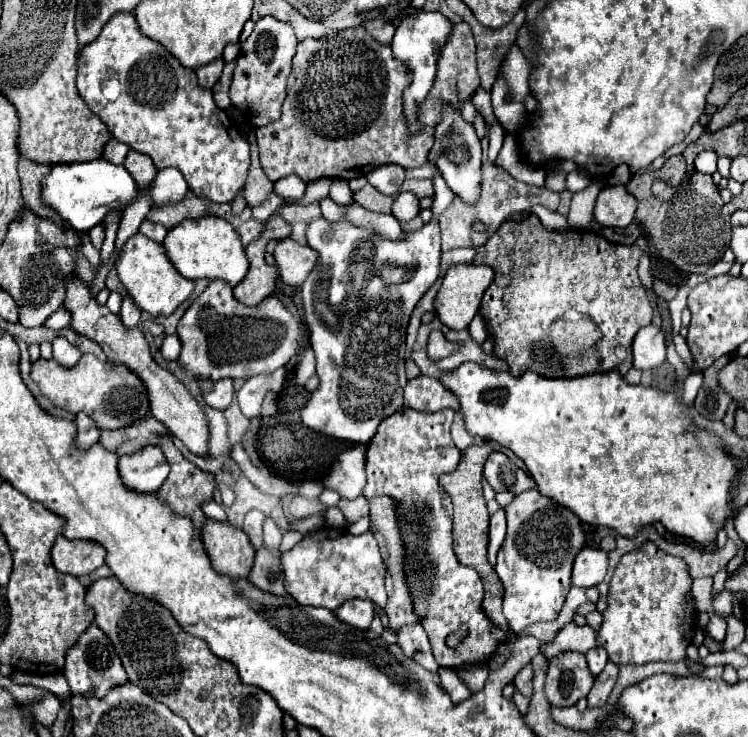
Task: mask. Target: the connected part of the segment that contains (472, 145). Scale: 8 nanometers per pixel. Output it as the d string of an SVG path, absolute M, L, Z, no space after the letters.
M450 102L442 104L442 118L434 126L434 146L428 152L428 164L436 166L450 190L456 196L464 198L468 204L474 204L480 194L480 156L480 138L474 126L462 118L462 112L458 112L456 106L452 106Z

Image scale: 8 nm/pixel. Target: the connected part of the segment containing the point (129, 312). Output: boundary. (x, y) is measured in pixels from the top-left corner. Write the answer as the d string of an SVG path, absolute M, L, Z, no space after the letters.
M130 296L124 298L124 304L122 304L122 310L120 310L120 320L126 328L134 328L138 326L138 320L140 320L140 308L136 308L136 304L130 300Z

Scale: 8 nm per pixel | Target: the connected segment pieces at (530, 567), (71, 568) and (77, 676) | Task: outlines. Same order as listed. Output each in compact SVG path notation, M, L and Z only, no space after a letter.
M536 488L518 494L504 510L508 532L498 552L496 574L504 584L502 612L510 628L518 634L530 624L554 620L558 616L572 584L572 560L586 544L586 536L576 514L542 496Z
M58 536L52 546L54 566L72 576L84 576L106 564L106 550L92 540L68 540Z
M92 624L78 638L78 644L68 650L64 676L68 680L68 686L70 686L72 694L80 694L84 698L90 698L90 696L104 698L112 688L118 688L118 686L124 686L126 682L130 682L112 642L108 640L108 636L96 624Z

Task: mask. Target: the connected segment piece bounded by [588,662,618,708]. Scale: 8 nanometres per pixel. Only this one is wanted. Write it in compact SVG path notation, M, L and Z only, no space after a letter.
M608 662L606 668L594 680L594 686L588 694L588 708L600 708L606 704L606 700L612 692L612 686L616 682L616 676L618 676L618 666Z

